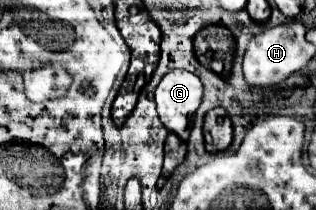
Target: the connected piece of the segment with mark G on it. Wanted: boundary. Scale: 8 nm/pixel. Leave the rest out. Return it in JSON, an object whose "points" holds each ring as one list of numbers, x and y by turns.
{"points":[[172,69,162,77,154,97,160,121,170,133,186,137,192,117,202,103,202,89,202,81,184,69]]}

